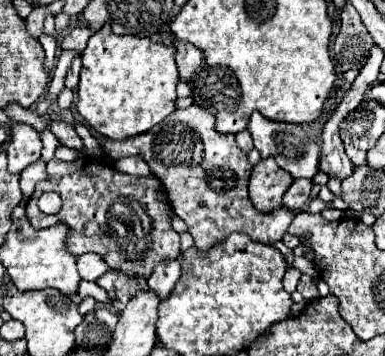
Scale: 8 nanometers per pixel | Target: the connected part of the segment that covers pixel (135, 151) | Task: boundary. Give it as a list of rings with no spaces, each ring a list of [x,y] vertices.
[[[199,105],[173,111],[167,121],[155,125],[155,129],[139,137],[125,141],[103,139],[103,149],[111,159],[123,159],[129,155],[139,155],[145,159],[151,173],[163,181],[175,213],[187,223],[189,233],[195,239],[195,247],[201,251],[223,243],[227,235],[235,231],[247,233],[253,241],[273,245],[283,239],[289,223],[293,221],[293,213],[285,207],[277,209],[277,215],[263,215],[253,207],[247,195],[251,175],[247,155],[235,143],[235,135],[215,131],[215,117]]]

